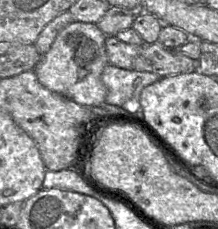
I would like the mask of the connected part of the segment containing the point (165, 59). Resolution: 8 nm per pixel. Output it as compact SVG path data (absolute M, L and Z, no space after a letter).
M157 42L152 44L142 44L142 50L134 61L135 71L152 72L161 77L182 73L192 73L197 71L197 60L193 60L185 55L176 53L162 47Z

